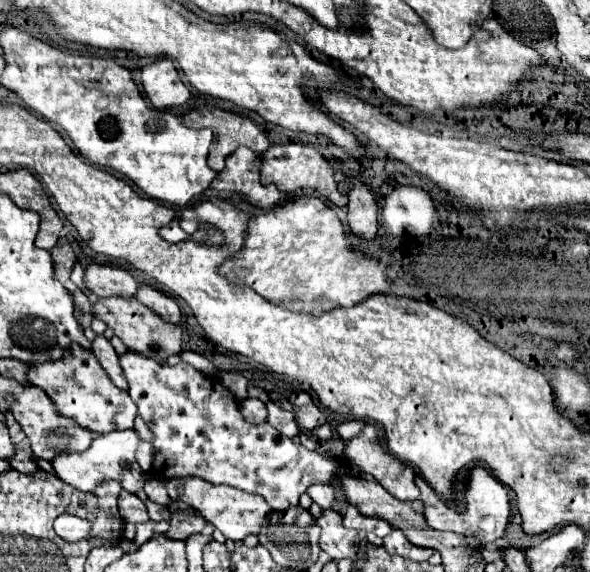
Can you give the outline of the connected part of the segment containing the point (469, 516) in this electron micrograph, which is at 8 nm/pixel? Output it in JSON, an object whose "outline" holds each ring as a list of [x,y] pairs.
{"outline":[[[481,465],[473,467],[471,477],[469,477],[469,501],[463,503],[463,511],[461,511],[461,505],[453,507],[451,503],[445,503],[433,491],[433,487],[425,479],[419,477],[417,487],[421,489],[421,501],[425,503],[425,519],[427,519],[429,527],[433,527],[437,531],[451,531],[451,533],[459,533],[459,535],[467,535],[467,537],[477,537],[481,543],[489,543],[489,541],[503,537],[507,531],[507,525],[509,525],[507,491],[501,491],[499,483],[493,483],[493,479],[487,479],[487,477],[493,477],[491,471],[487,471]]]}

